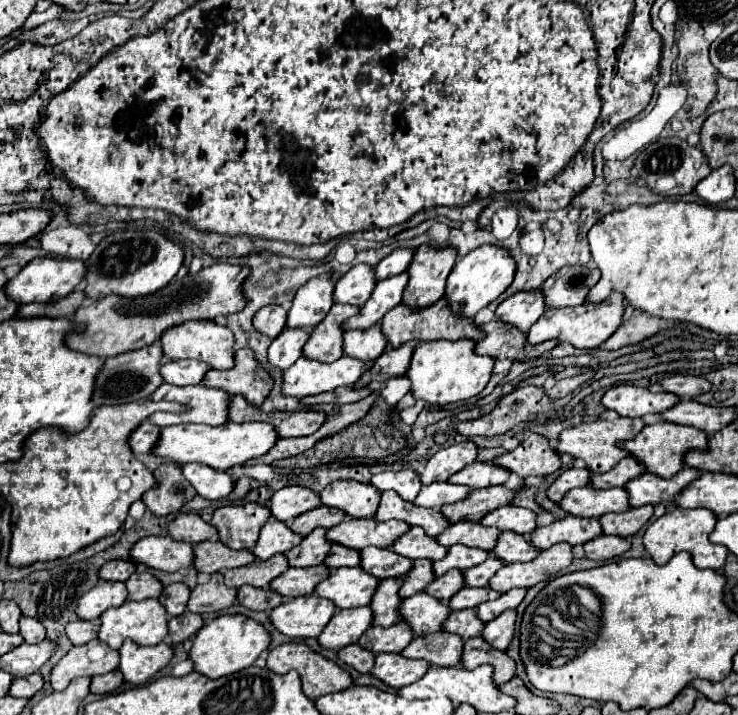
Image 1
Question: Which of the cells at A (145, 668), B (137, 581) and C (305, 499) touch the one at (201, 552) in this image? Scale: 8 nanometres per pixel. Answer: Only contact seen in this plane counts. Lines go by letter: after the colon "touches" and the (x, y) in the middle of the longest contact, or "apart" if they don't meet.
A: apart
B: apart
C: apart

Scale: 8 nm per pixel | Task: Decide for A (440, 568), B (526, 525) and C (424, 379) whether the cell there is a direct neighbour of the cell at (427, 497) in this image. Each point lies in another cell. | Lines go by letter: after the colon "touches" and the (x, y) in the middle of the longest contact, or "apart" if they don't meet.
A: apart
B: apart
C: apart

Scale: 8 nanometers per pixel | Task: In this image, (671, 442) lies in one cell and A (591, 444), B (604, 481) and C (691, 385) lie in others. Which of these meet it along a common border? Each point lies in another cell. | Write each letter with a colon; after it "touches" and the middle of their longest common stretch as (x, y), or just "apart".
A: touches (626, 440)
B: touches (638, 461)
C: apart

